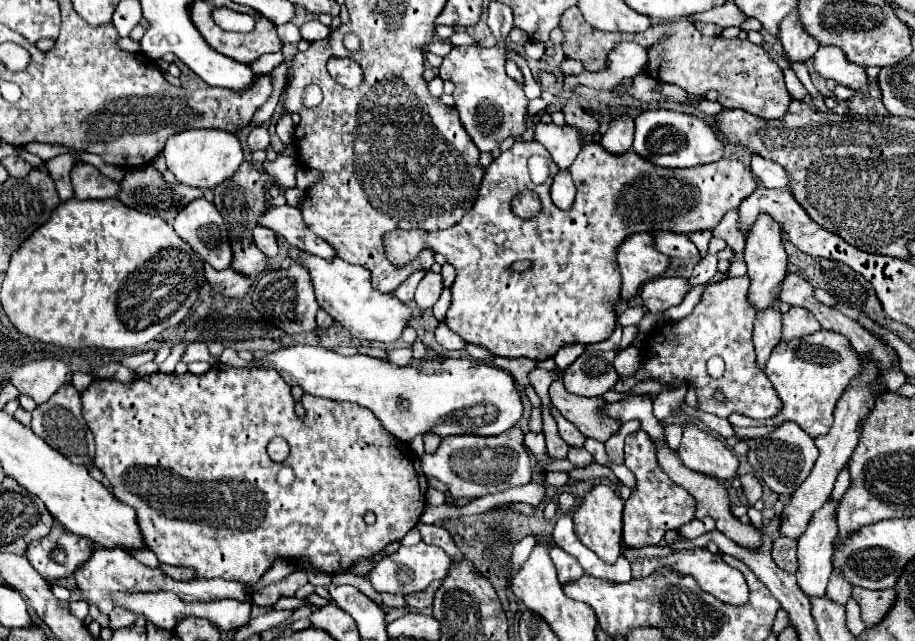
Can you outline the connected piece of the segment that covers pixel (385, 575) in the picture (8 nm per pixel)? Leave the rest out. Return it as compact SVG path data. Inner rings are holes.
M418 543L412 547L400 545L400 549L388 557L384 557L384 561L380 561L372 571L370 571L370 581L372 587L378 593L394 593L394 595L414 595L424 591L434 579L444 579L450 573L450 557L436 545L426 545L426 543Z

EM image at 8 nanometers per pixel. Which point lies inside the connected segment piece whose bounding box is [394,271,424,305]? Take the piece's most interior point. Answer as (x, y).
(405, 292)

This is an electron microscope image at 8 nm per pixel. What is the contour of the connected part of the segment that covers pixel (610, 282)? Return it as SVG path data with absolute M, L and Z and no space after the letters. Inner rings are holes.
M516 141L512 149L504 151L490 163L474 207L468 211L468 215L462 217L460 223L432 233L418 229L398 229L386 233L382 239L386 259L396 267L414 261L422 249L442 253L446 261L454 265L456 281L450 288L452 301L444 323L466 343L480 345L492 355L542 361L554 357L554 353L566 343L590 345L608 339L616 323L612 305L620 297L620 271L614 255L616 245L624 241L628 233L674 231L688 235L694 231L714 229L728 211L738 209L738 205L758 187L758 177L738 159L720 159L716 163L690 169L660 169L656 165L648 165L648 161L636 157L634 153L612 157L610 153L604 153L604 149L600 149L596 143L584 145L576 161L570 165L570 175L576 185L576 199L570 211L560 211L550 199L550 185L558 171L560 169L556 169L556 163L548 157L544 145L538 145L538 141ZM532 155L542 155L550 161L550 175L540 185L534 185L528 175L526 163ZM524 189L536 191L542 201L540 215L532 219L520 219L510 211L512 197ZM518 259L532 261L532 267L522 273L510 269Z

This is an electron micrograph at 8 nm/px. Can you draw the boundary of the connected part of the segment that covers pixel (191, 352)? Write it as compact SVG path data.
M188 345L186 347L186 351L184 351L184 355L180 357L180 361L182 363L192 363L192 361L208 361L208 363L216 363L216 359L212 359L210 357L210 353L208 353L208 347L206 345Z

